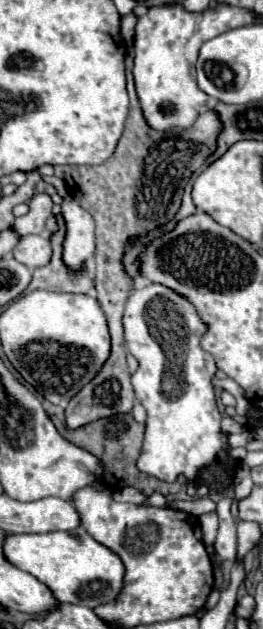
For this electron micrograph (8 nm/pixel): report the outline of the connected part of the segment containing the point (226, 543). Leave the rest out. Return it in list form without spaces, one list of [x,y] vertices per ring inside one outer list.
[[[228,496],[222,498],[220,514],[218,514],[218,516],[220,516],[220,528],[218,528],[218,536],[216,536],[214,546],[216,546],[218,556],[220,556],[224,562],[226,562],[226,560],[234,562],[236,556],[238,556],[238,552],[236,552],[236,548],[238,548],[238,544],[236,544],[236,522],[234,522],[234,518],[232,518],[230,508],[232,508],[232,500],[230,500]]]

